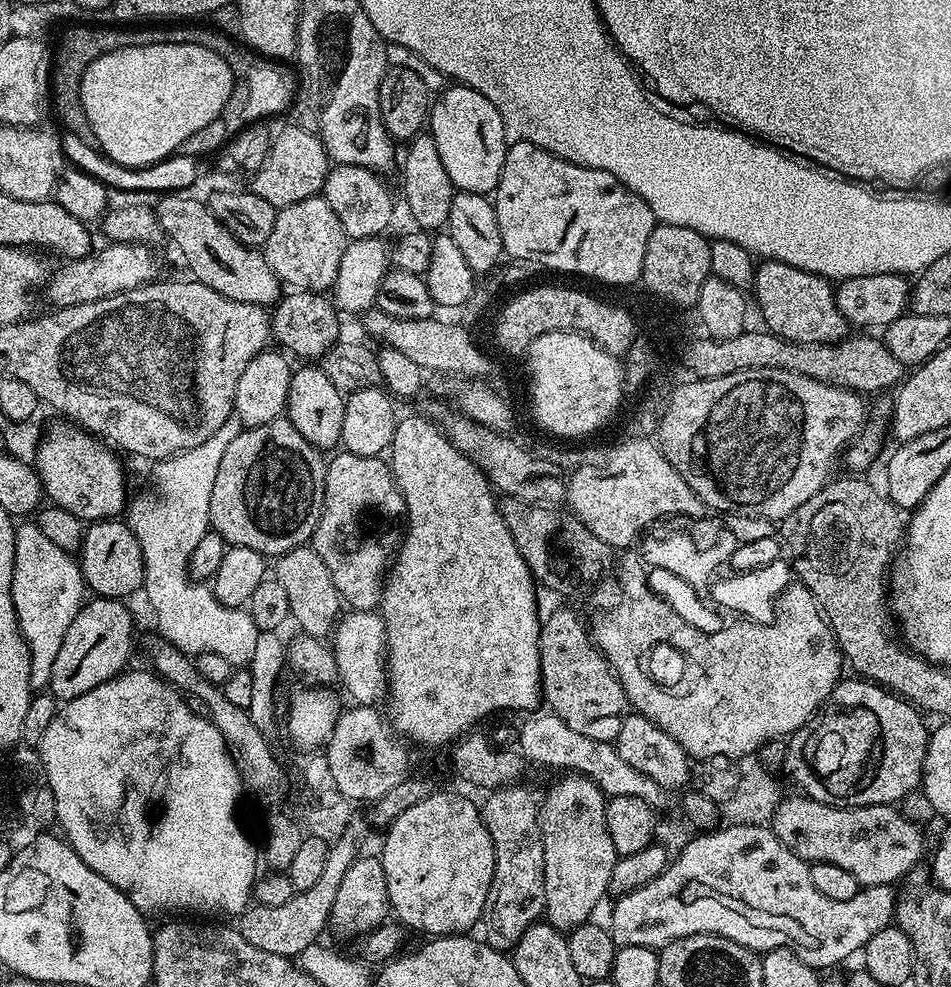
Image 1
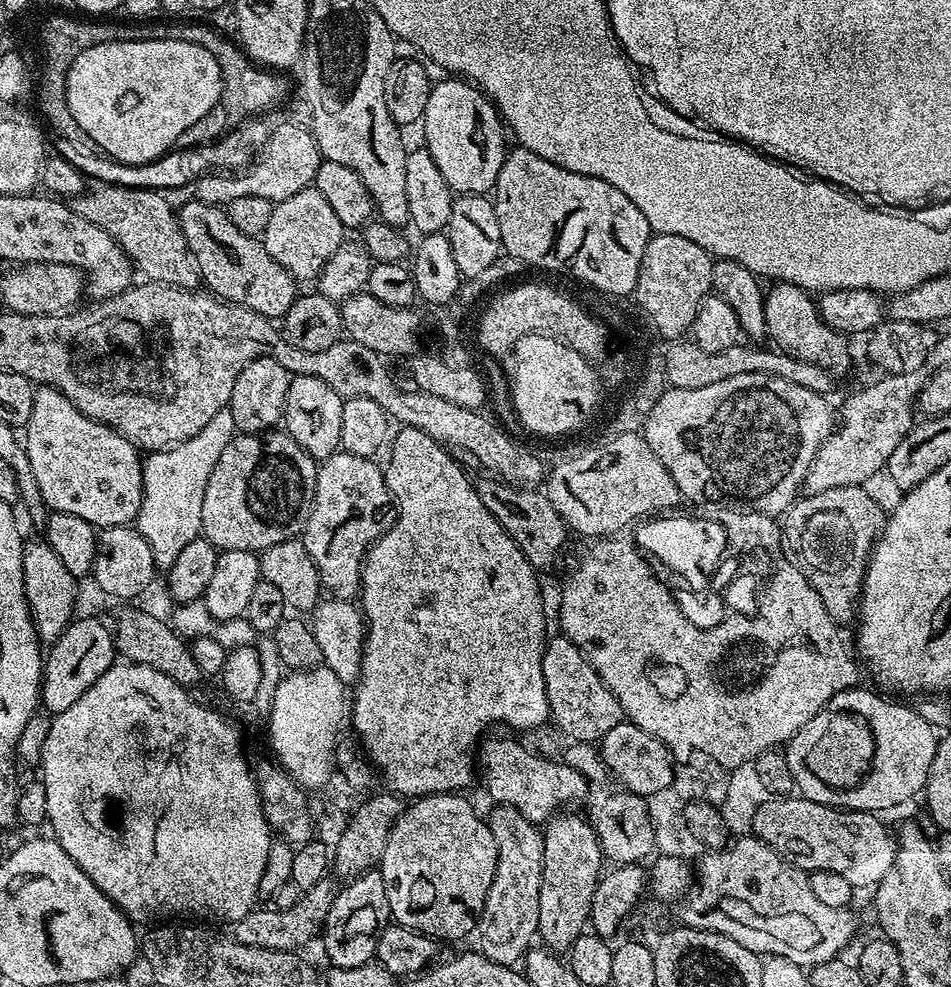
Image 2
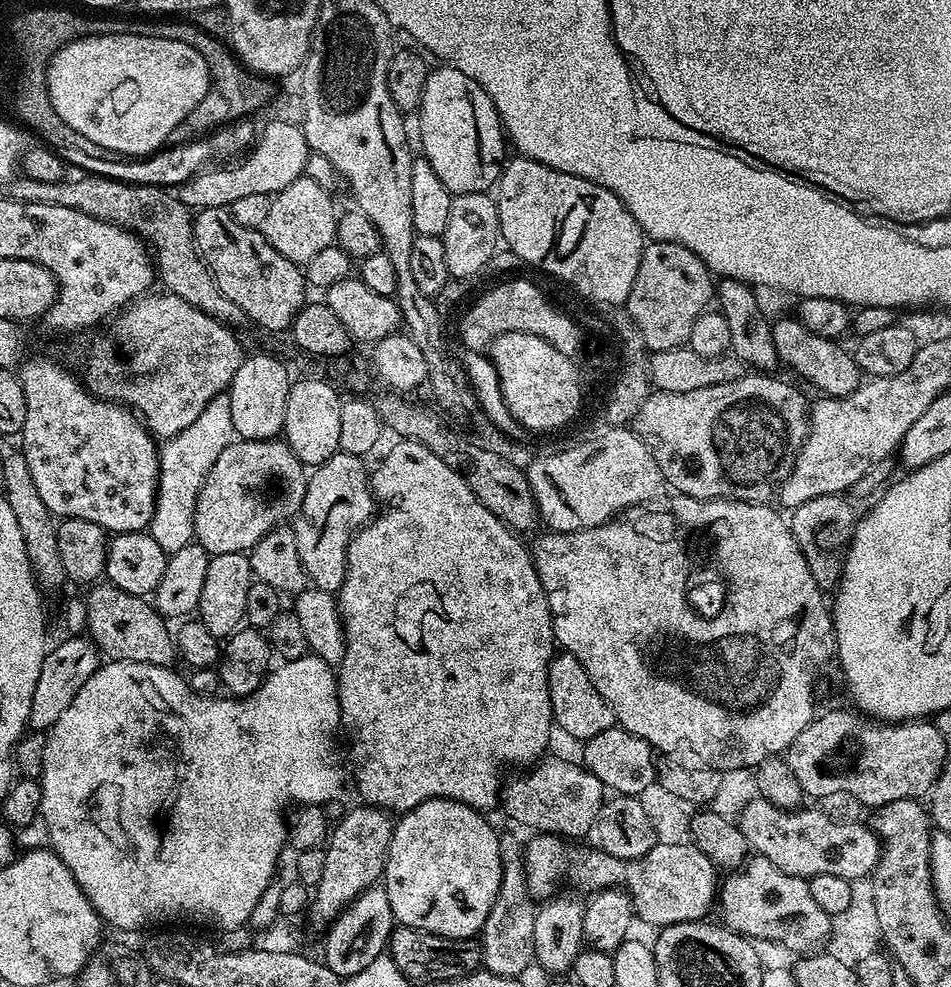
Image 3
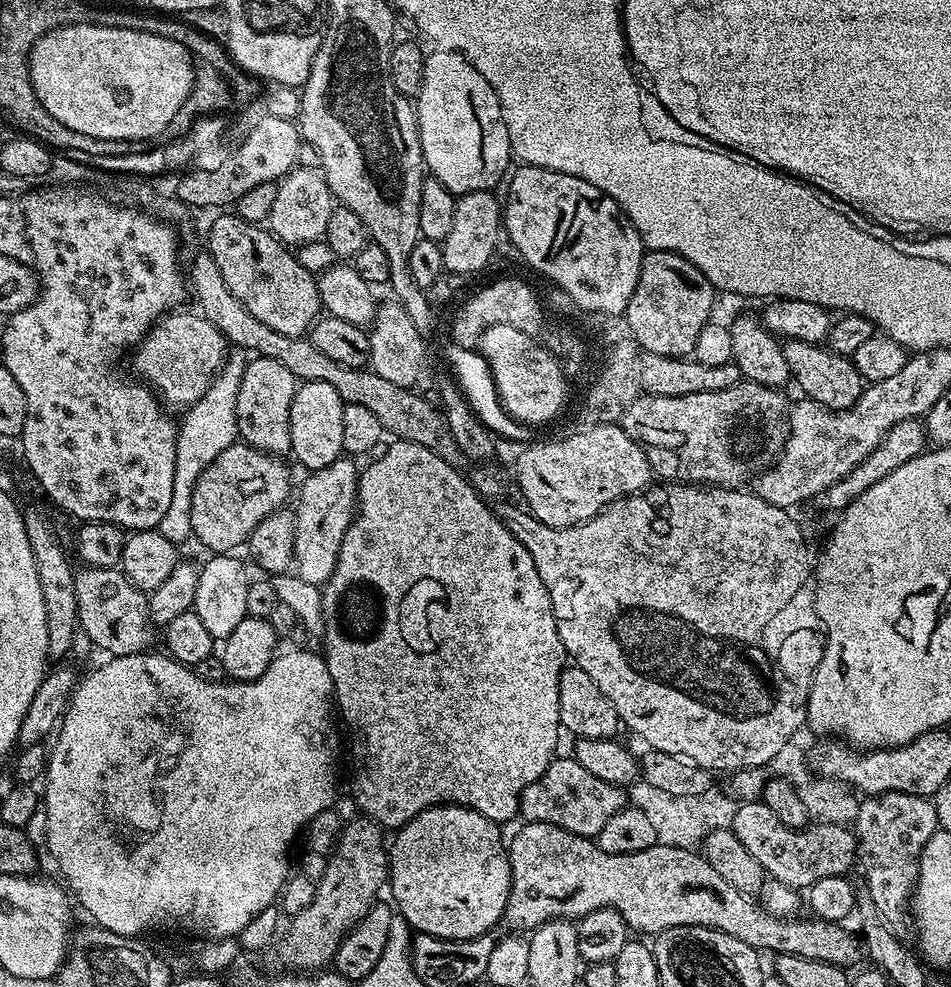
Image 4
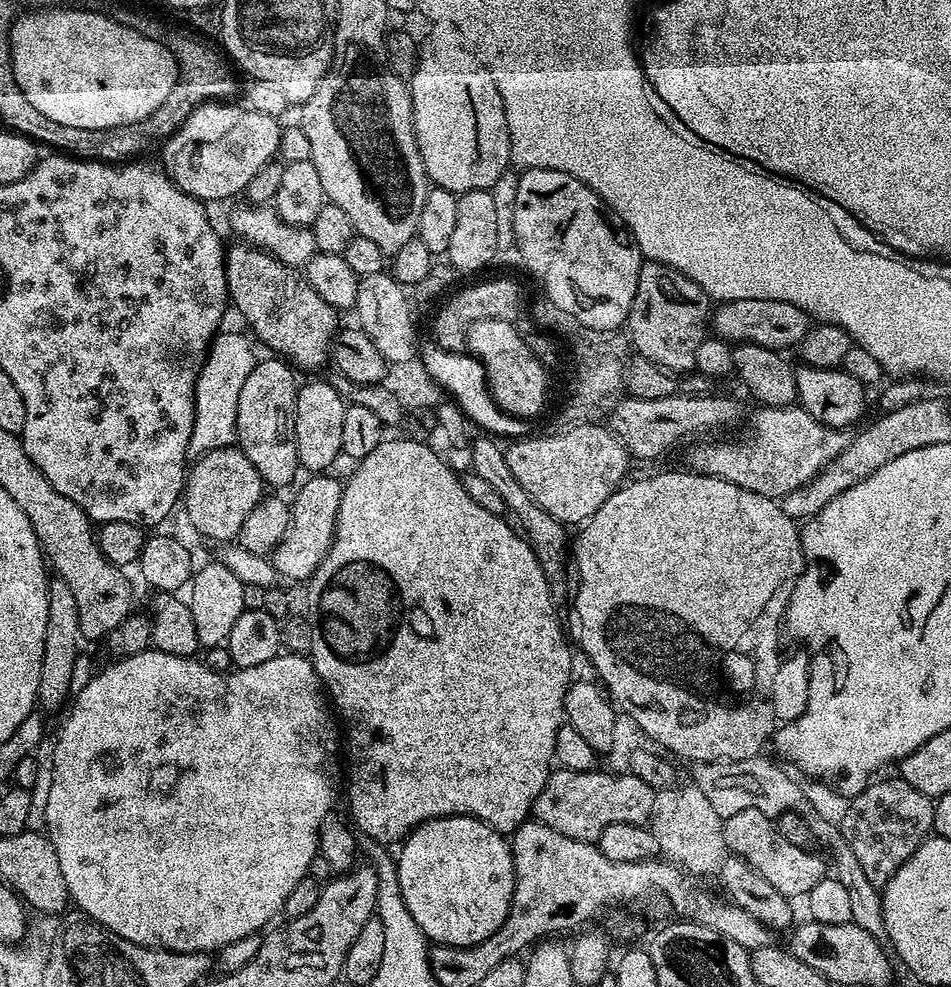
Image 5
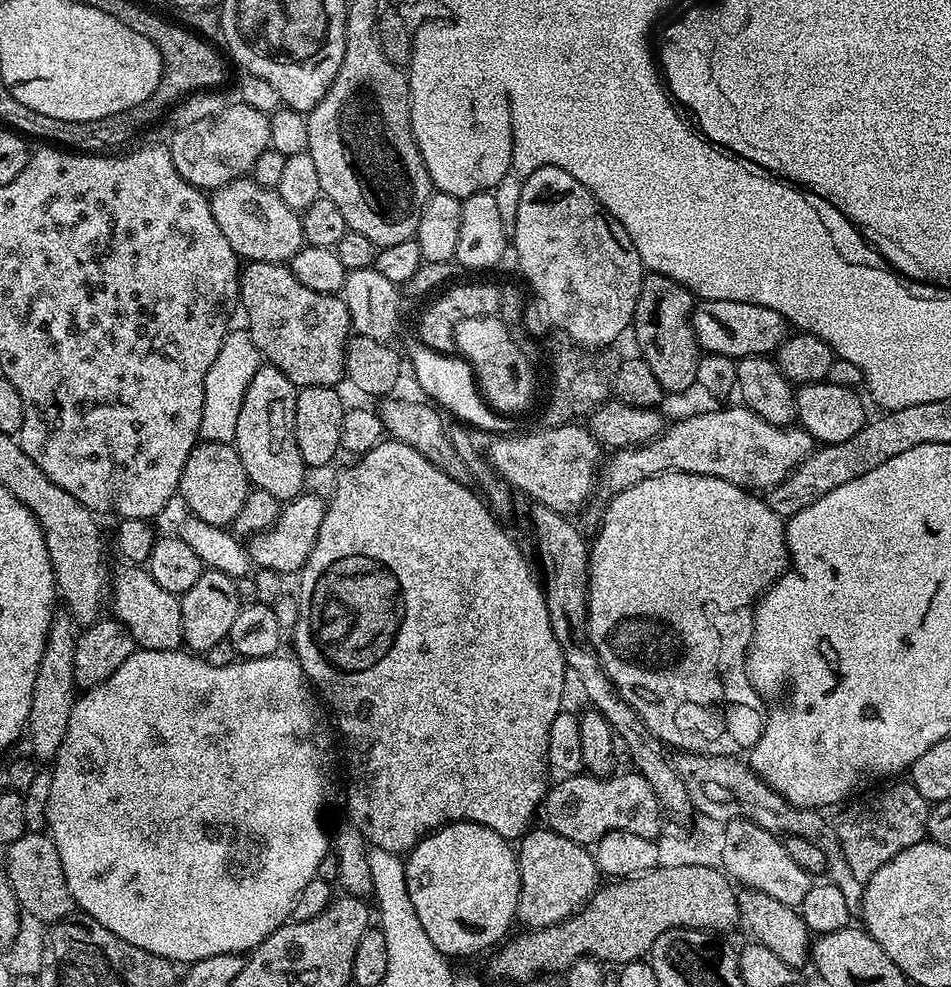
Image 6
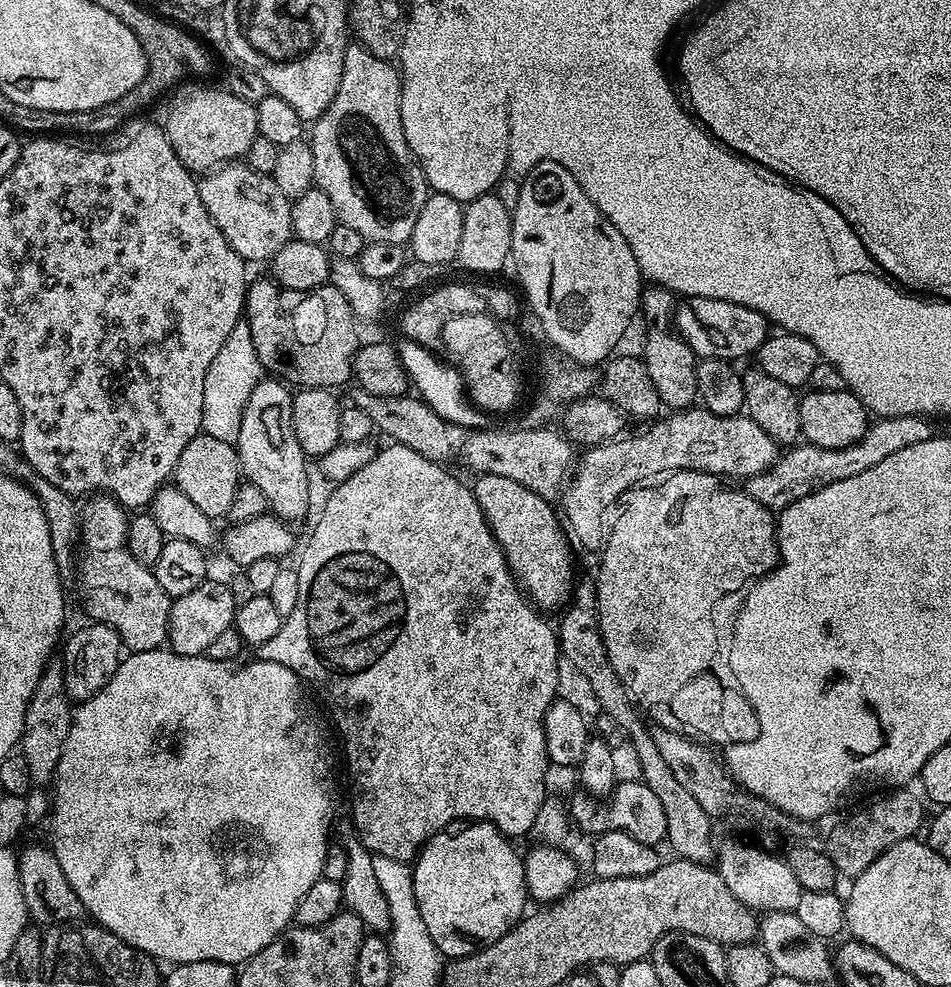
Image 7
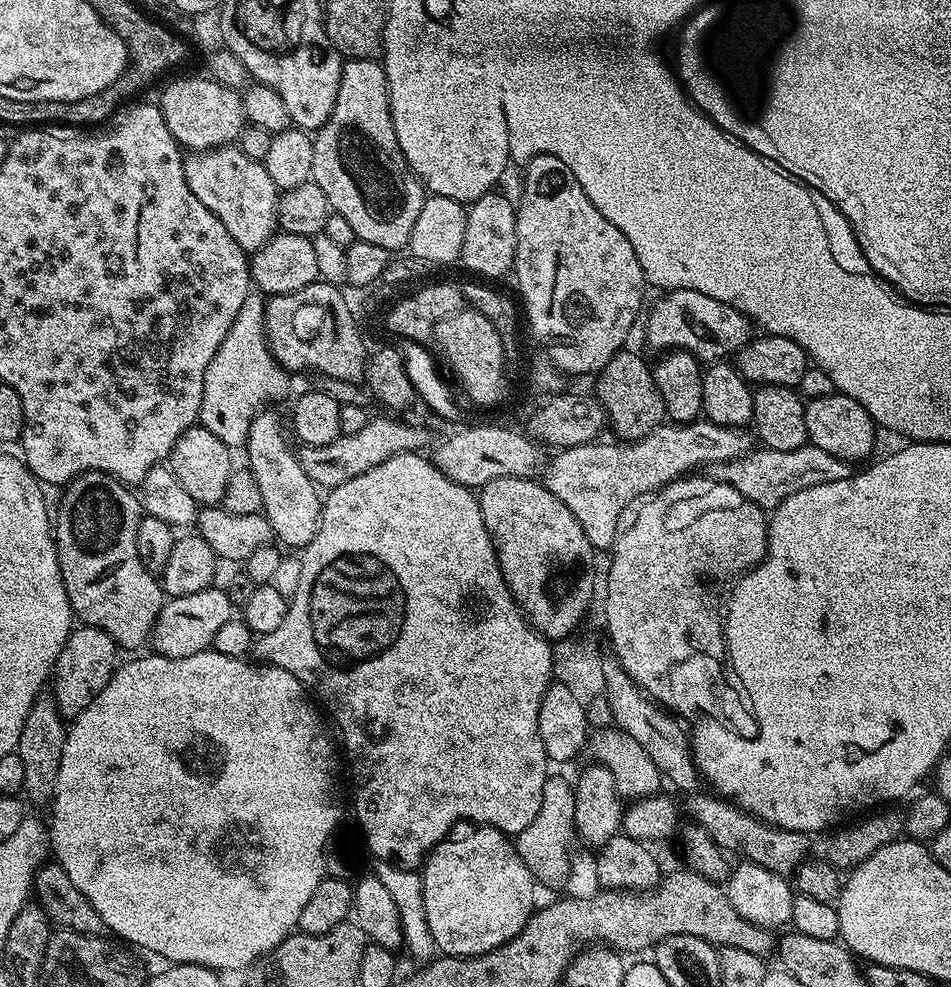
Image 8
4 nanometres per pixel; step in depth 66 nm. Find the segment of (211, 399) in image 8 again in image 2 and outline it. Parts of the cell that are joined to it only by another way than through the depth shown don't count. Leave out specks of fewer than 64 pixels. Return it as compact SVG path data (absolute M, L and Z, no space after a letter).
M225 410L214 414L214 418L210 418L210 422L206 422L206 426L194 438L162 452L147 453L152 464L156 464L156 472L148 476L148 486L145 488L148 491L148 500L142 498L144 516L136 515L134 527L142 534L142 538L146 538L146 542L150 542L157 569L171 568L178 554L186 547L186 542L201 535L201 530L196 527L196 524L202 526L200 496L196 496L196 484L188 484L184 476L204 476L204 472L208 472L208 464L212 464L212 460L218 462L216 456L222 455L220 448L226 450L224 440L232 441L228 432L237 435L231 411Z

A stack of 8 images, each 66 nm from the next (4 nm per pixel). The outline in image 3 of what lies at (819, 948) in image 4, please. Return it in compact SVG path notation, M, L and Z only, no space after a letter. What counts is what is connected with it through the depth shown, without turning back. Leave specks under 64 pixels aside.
M536 834L531 837L533 840L529 842L529 844L525 843L522 848L522 859L524 861L524 873L526 874L526 878L528 879L528 892L534 897L537 901L544 902L549 898L555 897L557 895L556 887L560 884L560 879L563 876L569 876L570 879L573 880L574 883L577 884L578 887L581 888L582 891L595 894L605 888L621 888L623 891L627 892L628 896L632 900L632 910L633 913L637 917L640 916L645 920L648 924L653 924L653 929L659 930L665 928L666 926L670 926L671 924L681 924L682 922L686 922L687 920L704 920L707 917L707 912L711 910L713 911L714 905L718 900L718 876L716 880L716 875L718 875L718 869L715 864L712 863L712 859L709 858L706 854L702 854L702 850L698 850L696 848L695 843L687 842L684 844L678 845L666 845L657 842L652 849L646 854L642 854L642 858L638 858L637 860L619 860L618 858L614 858L610 854L606 854L605 852L600 851L599 848L595 846L589 846L589 848L575 848L575 843L569 842L565 837L559 834Z

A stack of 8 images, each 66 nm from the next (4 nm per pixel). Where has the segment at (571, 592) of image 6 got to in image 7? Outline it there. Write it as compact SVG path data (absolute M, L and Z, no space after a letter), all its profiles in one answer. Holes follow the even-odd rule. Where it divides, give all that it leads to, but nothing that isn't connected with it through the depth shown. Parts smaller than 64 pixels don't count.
M581 579L572 589L572 598L566 607L559 613L558 639L560 642L560 655L565 661L568 660L584 675L586 683L592 687L592 696L600 703L600 708L621 728L628 732L632 739L632 748L636 751L636 760L640 763L639 775L643 783L662 802L662 810L666 814L666 840L672 843L672 848L677 857L689 860L695 864L711 865L714 860L714 848L712 852L712 828L710 817L702 806L698 806L698 798L693 798L680 783L678 778L670 771L670 766L662 762L662 754L658 754L658 748L654 746L651 731L644 729L645 719L638 711L623 682L614 674L614 666L610 666L606 646L602 642L600 623L596 613L596 590L591 579ZM637 712L637 713L636 713ZM644 721L644 722L643 722ZM644 775L644 776L643 776Z

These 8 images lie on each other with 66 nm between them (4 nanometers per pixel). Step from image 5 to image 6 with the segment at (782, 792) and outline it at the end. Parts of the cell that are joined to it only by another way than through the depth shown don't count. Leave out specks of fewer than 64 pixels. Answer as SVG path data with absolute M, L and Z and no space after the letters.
M681 751L677 756L680 757L675 757L674 760L676 773L678 778L682 778L688 798L697 813L700 811L702 815L709 816L712 820L720 820L719 822L749 820L778 837L797 836L806 838L806 842L814 842L814 846L818 846L828 859L827 879L836 884L838 890L842 890L842 895L846 897L846 906L850 906L854 914L861 911L865 881L859 880L854 870L850 870L850 862L846 862L842 854L842 846L836 837L833 821L828 821L823 811L791 804L785 796L769 788L751 766L735 755L707 756Z

